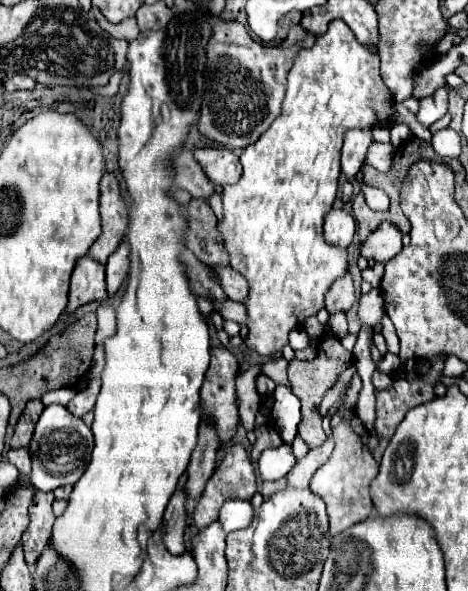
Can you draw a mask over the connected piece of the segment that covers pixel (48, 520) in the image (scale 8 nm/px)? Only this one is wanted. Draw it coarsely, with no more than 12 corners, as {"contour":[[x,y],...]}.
{"contour":[[35,491],[23,551],[29,567],[49,541],[53,493]]}

